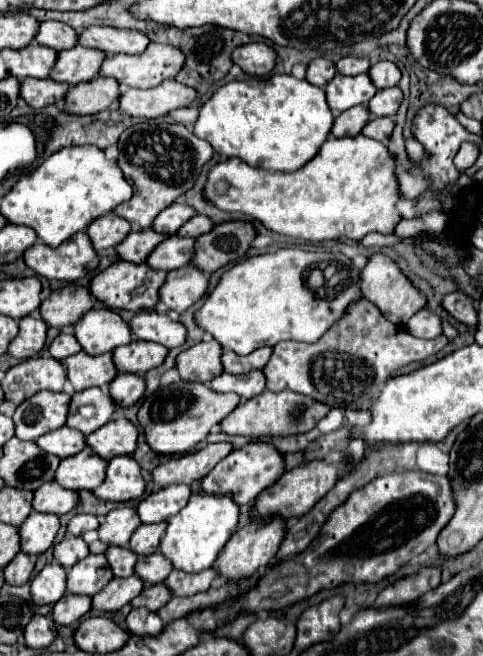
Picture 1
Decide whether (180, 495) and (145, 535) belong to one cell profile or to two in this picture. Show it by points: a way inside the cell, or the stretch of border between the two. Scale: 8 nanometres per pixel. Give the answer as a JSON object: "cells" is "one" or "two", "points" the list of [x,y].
{"cells":"two","points":[[143,524],[161,523],[167,521]]}

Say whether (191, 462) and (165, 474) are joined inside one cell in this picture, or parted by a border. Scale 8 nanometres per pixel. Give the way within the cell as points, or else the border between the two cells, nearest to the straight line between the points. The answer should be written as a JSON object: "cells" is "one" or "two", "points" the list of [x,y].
{"cells":"one","points":[[178,471]]}

